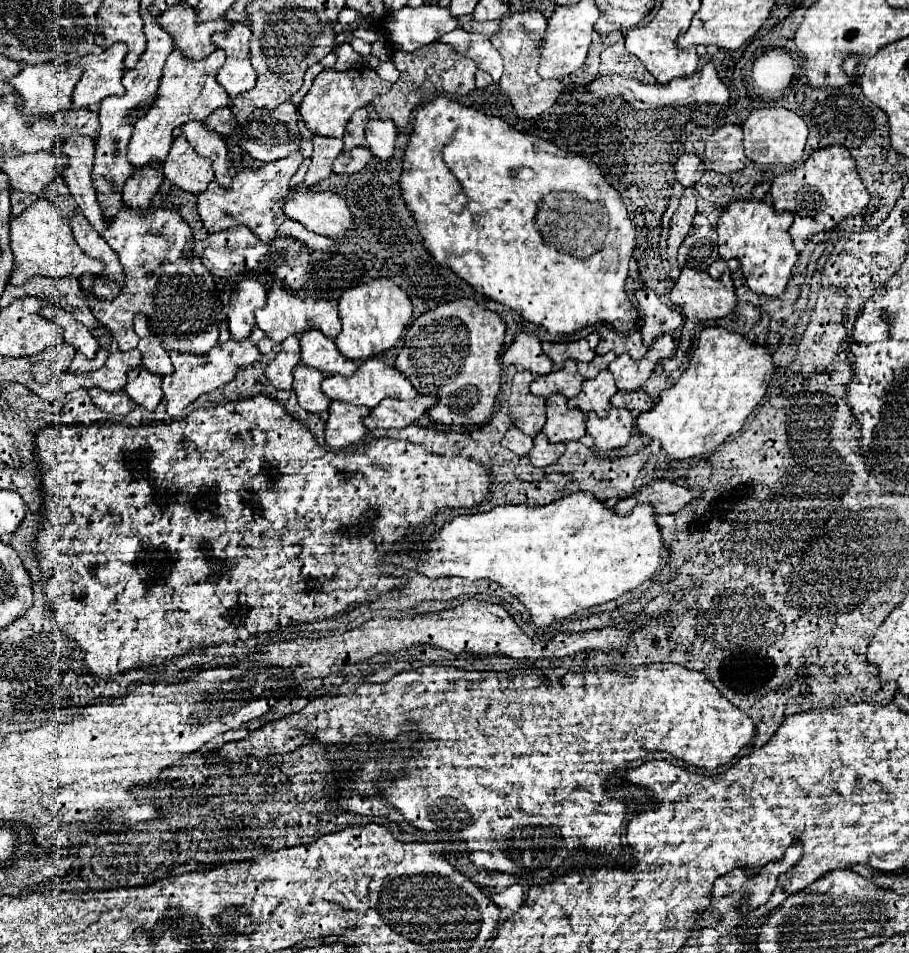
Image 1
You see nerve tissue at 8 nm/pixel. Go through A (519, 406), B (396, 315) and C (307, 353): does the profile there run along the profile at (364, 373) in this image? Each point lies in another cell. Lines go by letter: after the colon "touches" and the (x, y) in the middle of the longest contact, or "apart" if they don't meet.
A: apart
B: touches (370, 357)
C: touches (344, 375)

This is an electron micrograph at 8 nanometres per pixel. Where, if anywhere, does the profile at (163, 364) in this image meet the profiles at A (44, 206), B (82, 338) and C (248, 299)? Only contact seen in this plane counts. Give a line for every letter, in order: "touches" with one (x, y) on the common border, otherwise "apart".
A: apart
B: apart
C: apart

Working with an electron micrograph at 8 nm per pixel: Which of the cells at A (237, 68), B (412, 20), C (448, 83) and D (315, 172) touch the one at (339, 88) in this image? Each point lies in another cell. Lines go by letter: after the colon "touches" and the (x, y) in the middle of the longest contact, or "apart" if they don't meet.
A: apart
B: apart
C: touches (381, 93)
D: touches (329, 136)

